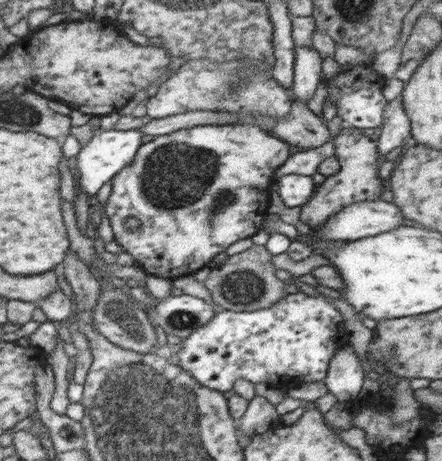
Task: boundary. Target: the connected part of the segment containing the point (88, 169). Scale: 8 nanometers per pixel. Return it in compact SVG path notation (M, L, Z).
M101 130L92 137L86 146L80 149L76 156L76 166L80 172L78 188L82 188L91 201L105 183L132 162L136 151L140 149L143 135L139 130Z

